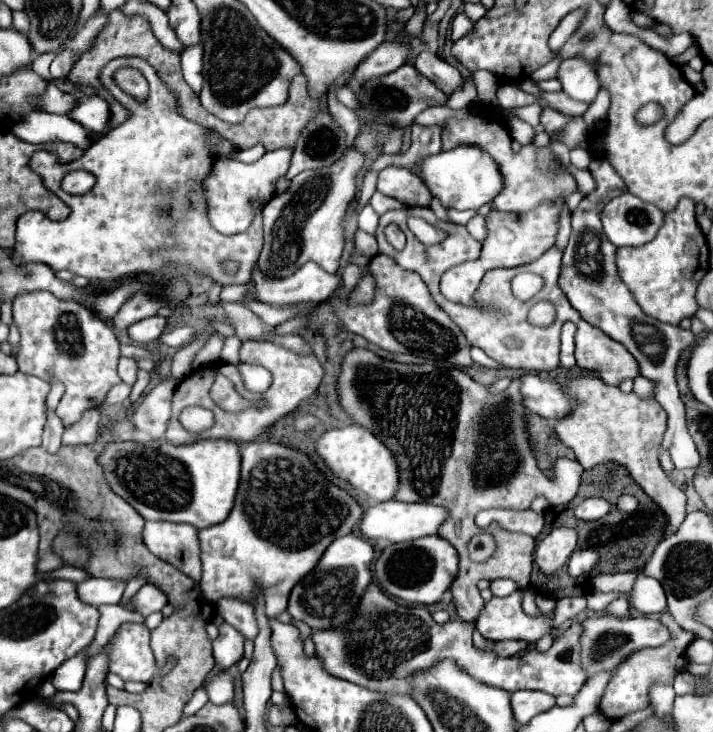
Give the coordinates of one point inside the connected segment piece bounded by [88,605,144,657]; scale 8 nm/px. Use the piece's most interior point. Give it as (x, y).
(111, 616)

